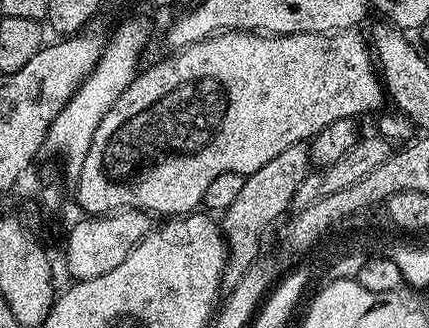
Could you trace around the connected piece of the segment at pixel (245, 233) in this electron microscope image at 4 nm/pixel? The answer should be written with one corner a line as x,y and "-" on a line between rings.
297,143
288,145
288,149
284,149
284,153
279,153
277,157
272,157
272,161
268,161
268,165
260,165
260,169
256,169
256,173
246,176
236,201
232,201
232,205
228,205
228,209
220,219
222,233
226,236
228,252
224,276
227,288
234,288
244,277
246,270
254,263
259,262
258,250
262,247
262,234
278,218
281,220
291,210
296,197
296,189
300,189
300,181
304,181
304,177
311,167
312,156
307,144

